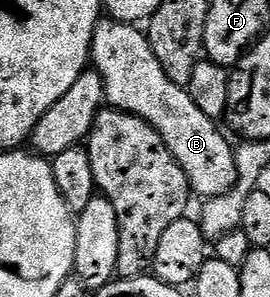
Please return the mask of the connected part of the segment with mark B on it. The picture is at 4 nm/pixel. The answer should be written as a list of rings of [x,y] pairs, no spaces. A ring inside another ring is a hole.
[[[100,20],[95,28],[93,43],[91,44],[91,61],[94,72],[101,75],[103,80],[103,96],[106,104],[112,109],[119,109],[122,113],[128,113],[134,117],[145,119],[165,139],[165,147],[177,159],[181,171],[185,171],[187,181],[191,185],[192,194],[196,198],[208,199],[219,195],[225,195],[238,183],[238,169],[235,162],[236,150],[227,142],[228,134],[222,128],[218,129],[217,121],[205,115],[197,104],[193,103],[188,90],[182,85],[173,83],[169,75],[161,68],[161,62],[157,55],[153,55],[153,47],[149,47],[146,32],[142,28],[126,21]]]

